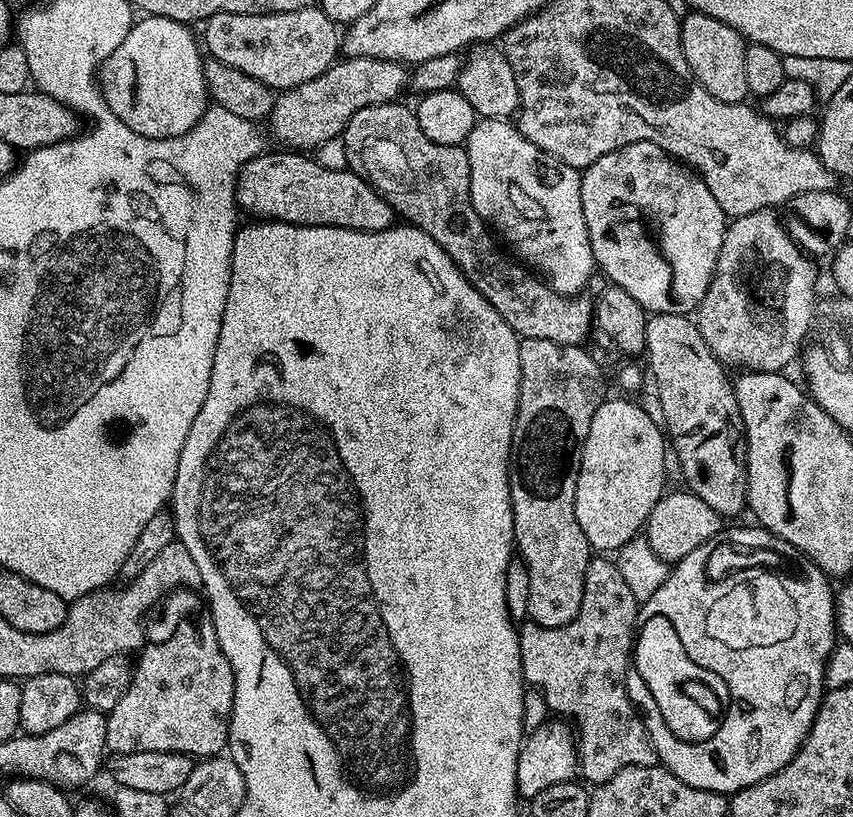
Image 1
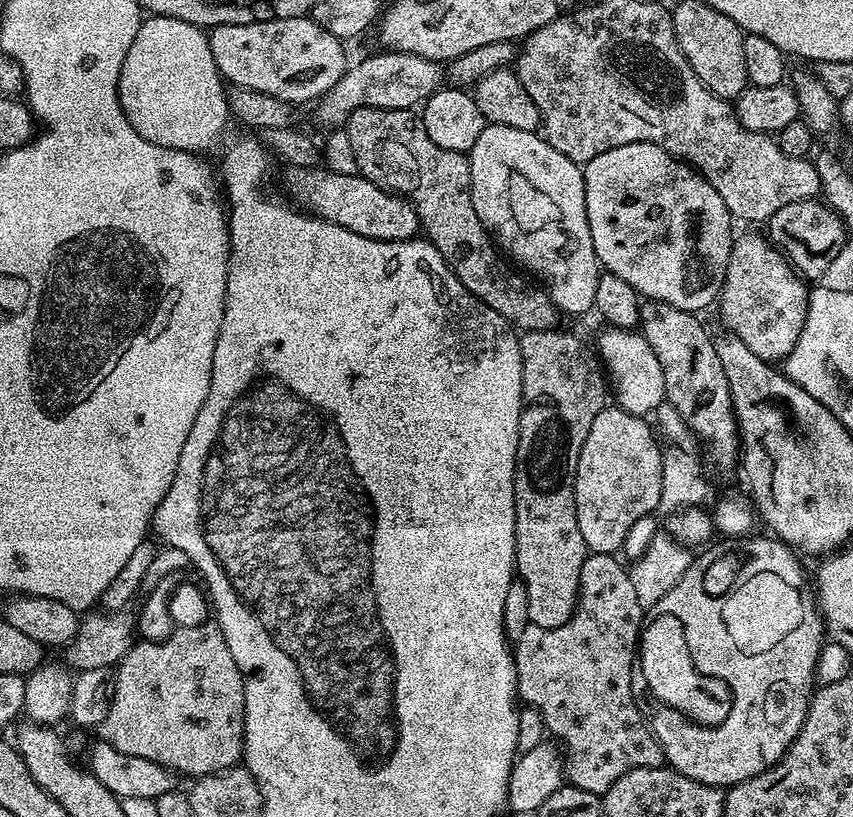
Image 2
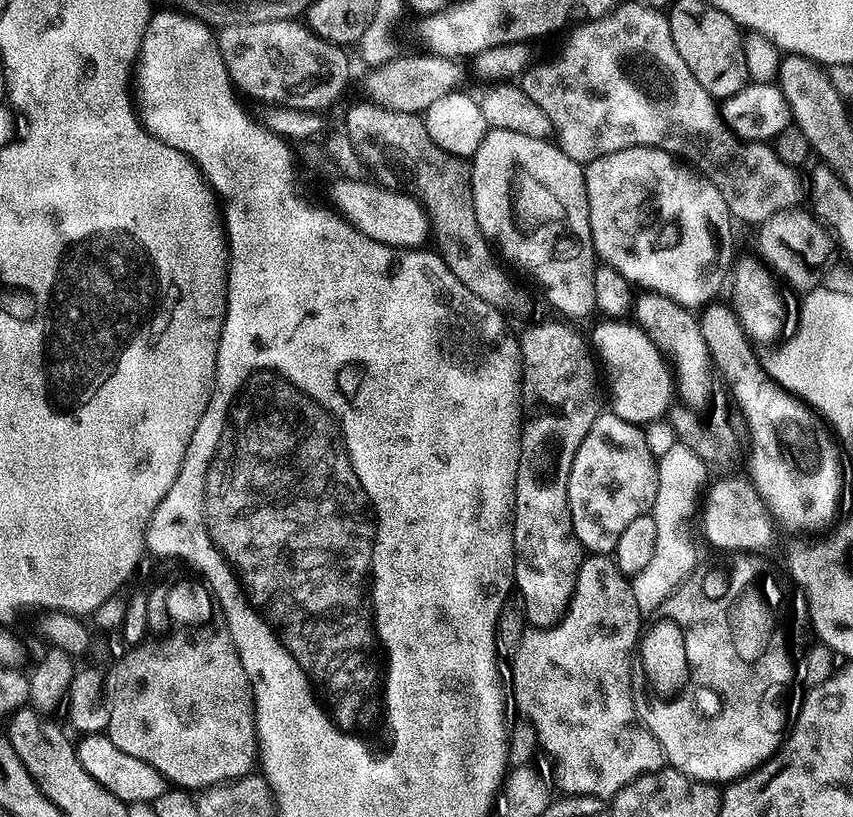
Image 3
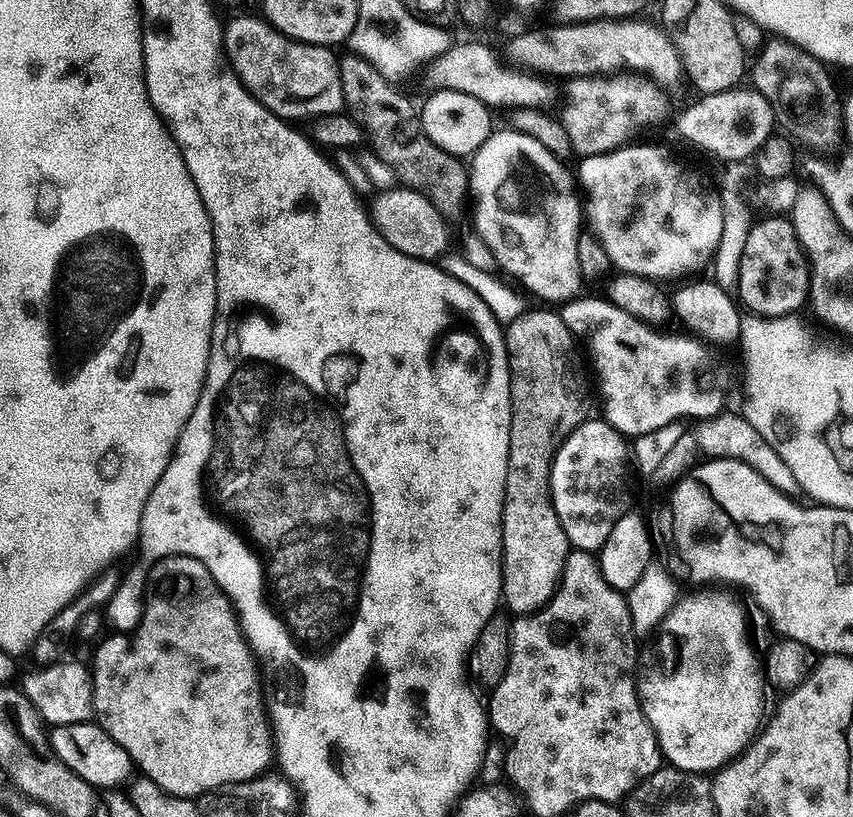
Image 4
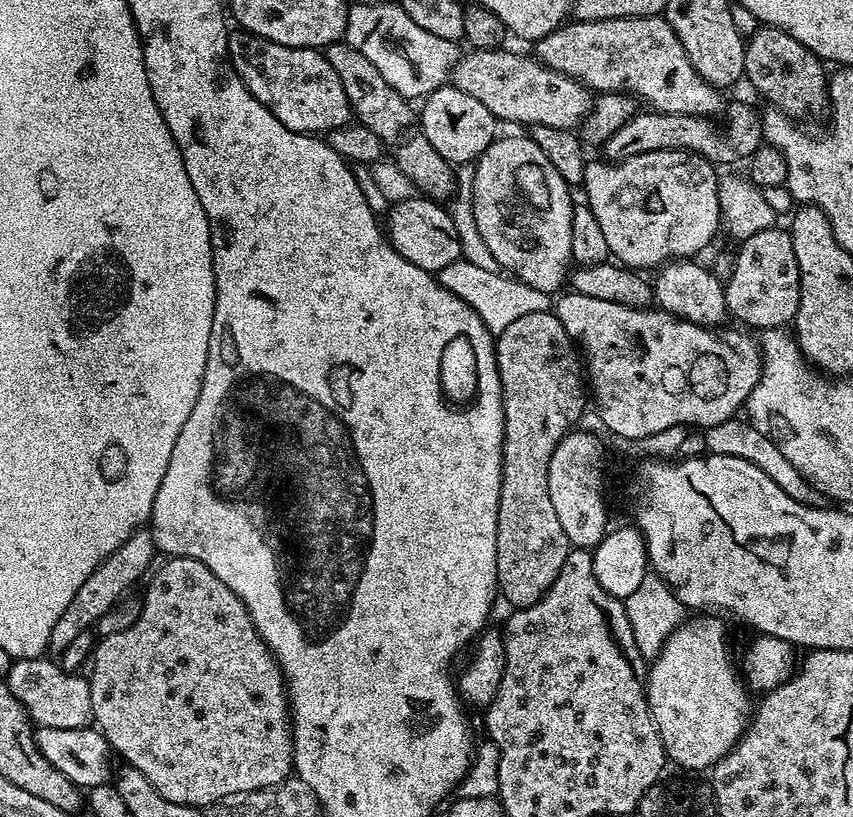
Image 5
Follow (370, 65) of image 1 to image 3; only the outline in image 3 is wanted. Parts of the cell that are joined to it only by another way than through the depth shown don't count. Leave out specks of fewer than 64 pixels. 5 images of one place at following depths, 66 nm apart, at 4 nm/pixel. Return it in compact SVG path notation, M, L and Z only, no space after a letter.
M423 54L424 56L396 55L393 60L373 67L368 73L368 93L375 103L399 112L423 114L438 98L457 91L464 80L464 68L459 59L450 56Z

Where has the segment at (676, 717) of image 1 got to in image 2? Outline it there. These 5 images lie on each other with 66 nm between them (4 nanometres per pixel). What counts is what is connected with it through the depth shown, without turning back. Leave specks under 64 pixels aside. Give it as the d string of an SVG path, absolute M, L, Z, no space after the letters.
M652 616L647 621L646 627L643 629L642 635L638 641L638 668L644 671L644 676L648 679L648 684L652 689L651 695L664 696L664 700L677 704L678 706L686 705L686 710L698 718L722 718L726 712L726 706L716 706L714 700L708 698L696 698L700 696L700 692L696 690L698 686L698 678L692 672L690 666L690 658L684 646L684 628L680 628L680 624L668 616Z

